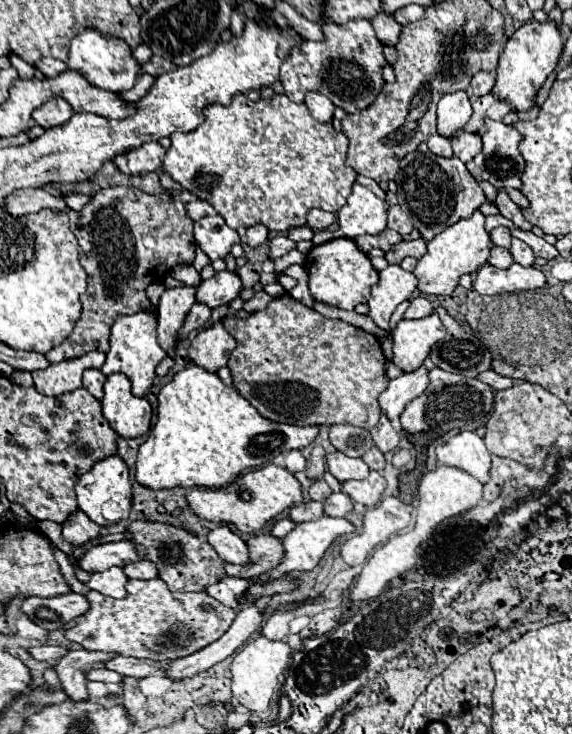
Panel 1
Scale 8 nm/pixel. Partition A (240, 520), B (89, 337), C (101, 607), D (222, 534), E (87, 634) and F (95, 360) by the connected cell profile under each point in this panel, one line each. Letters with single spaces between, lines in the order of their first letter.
A
B
C E
D
F

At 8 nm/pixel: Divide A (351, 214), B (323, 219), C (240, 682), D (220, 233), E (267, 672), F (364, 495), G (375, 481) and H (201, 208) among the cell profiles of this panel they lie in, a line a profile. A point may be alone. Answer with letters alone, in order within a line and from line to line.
A
B
C E
D
F G
H

